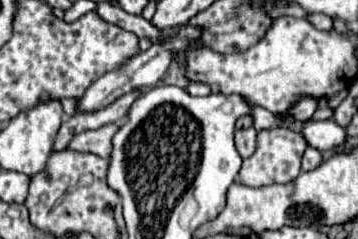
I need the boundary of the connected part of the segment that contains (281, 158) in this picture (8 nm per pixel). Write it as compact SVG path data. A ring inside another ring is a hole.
M273 128L273 130L261 130L257 136L259 144L253 156L243 160L243 166L239 170L239 182L245 186L265 186L275 182L291 182L301 172L301 158L307 148L307 140L303 134L293 132L289 128Z

